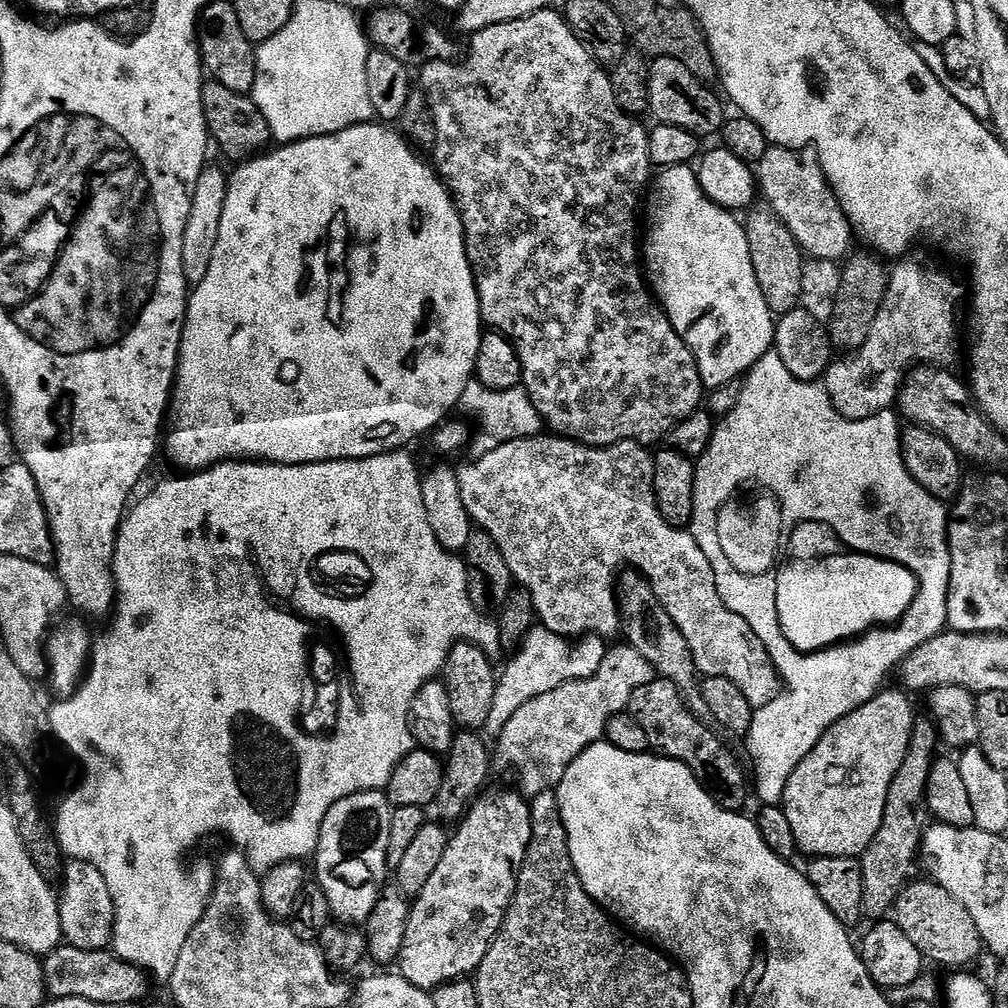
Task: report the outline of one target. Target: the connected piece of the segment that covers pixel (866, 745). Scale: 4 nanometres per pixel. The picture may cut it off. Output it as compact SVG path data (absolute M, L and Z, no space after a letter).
M888 691L877 692L870 702L830 725L814 750L790 774L782 807L801 853L809 852L812 858L859 858L874 842L882 814L886 814L890 782L894 782L910 746L914 719L909 693Z

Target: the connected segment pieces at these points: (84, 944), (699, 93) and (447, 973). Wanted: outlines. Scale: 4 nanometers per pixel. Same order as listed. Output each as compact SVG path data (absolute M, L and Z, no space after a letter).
M72 860L65 863L63 872L64 885L58 888L58 901L64 940L71 947L82 950L99 952L107 949L112 942L112 927L116 915L110 890L106 887L106 878L102 878L100 871L86 860Z
M657 56L651 61L648 70L646 108L657 116L655 119L661 124L682 126L696 136L707 138L711 132L719 133L726 123L725 101L720 101L708 88L711 87L694 74L690 74L690 70L682 66L682 62L674 58Z
M485 791L473 803L472 807L464 813L459 823L455 825L455 828L457 827L456 832L454 828L454 831L449 835L446 854L442 854L442 862L438 862L438 867L434 869L434 875L430 878L430 882L426 882L426 886L422 889L419 896L415 897L410 904L412 913L406 926L406 942L402 942L398 972L399 975L406 977L411 984L425 990L435 990L442 987L443 984L448 984L451 980L463 980L471 977L476 969L480 967L482 958L486 958L486 954L492 945L492 940L499 934L504 916L512 905L512 895L516 892L516 877L520 867L524 865L524 859L528 853L530 838L532 837L532 810L529 801L519 791L487 792Z

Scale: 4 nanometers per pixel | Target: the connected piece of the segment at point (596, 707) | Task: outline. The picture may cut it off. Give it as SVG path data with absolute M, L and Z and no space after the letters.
M612 646L607 649L605 660L593 677L567 681L548 694L526 702L498 735L505 762L516 768L519 791L531 798L555 789L562 782L570 762L591 744L604 740L606 722L627 709L634 690L654 679L657 679L655 670L638 650Z

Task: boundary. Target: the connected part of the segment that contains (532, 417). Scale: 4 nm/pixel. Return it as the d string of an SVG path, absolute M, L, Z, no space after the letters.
M473 382L466 386L459 407L464 408L465 417L472 416L474 435L470 452L473 452L471 455L476 458L490 454L490 450L498 450L498 446L506 446L506 442L529 440L531 436L539 436L542 432L542 421L538 410L534 406L532 397L524 391L523 387L490 390L486 386Z

